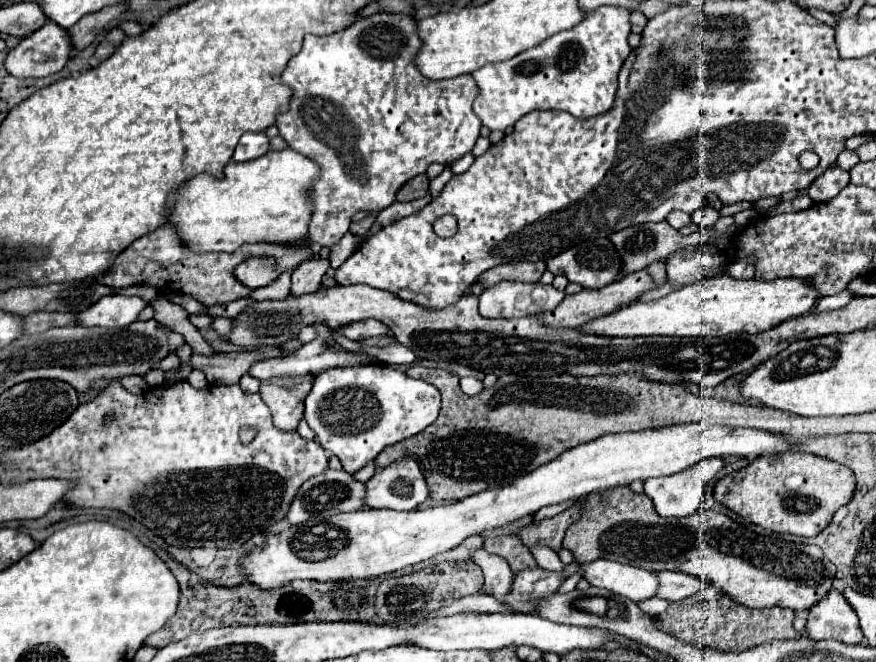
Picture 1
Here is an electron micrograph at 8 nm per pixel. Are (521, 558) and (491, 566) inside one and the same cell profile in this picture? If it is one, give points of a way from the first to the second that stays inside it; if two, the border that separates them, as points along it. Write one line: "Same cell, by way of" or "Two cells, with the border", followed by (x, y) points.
Two cells, with the border (484, 547), (488, 552), (490, 552), (490, 554), (497, 554), (502, 556), (502, 558), (505, 558), (506, 562), (508, 562), (510, 568), (515, 573)

